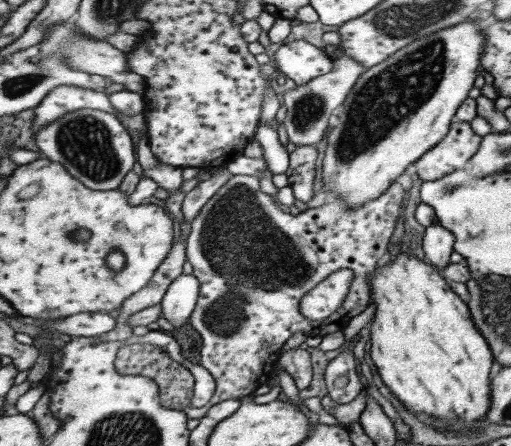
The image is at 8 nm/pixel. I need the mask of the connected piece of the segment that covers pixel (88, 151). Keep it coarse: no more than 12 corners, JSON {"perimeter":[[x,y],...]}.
{"perimeter":[[80,108],[35,129],[42,156],[90,190],[130,180],[131,137]]}

